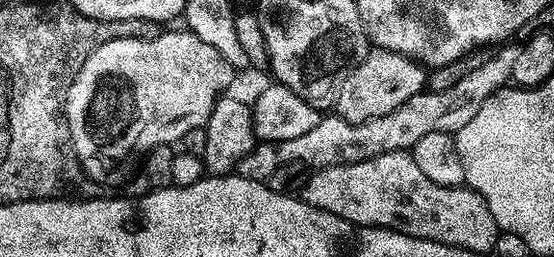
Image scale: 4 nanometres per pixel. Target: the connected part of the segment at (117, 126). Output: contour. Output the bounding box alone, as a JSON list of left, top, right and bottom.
[64,29,234,185]

